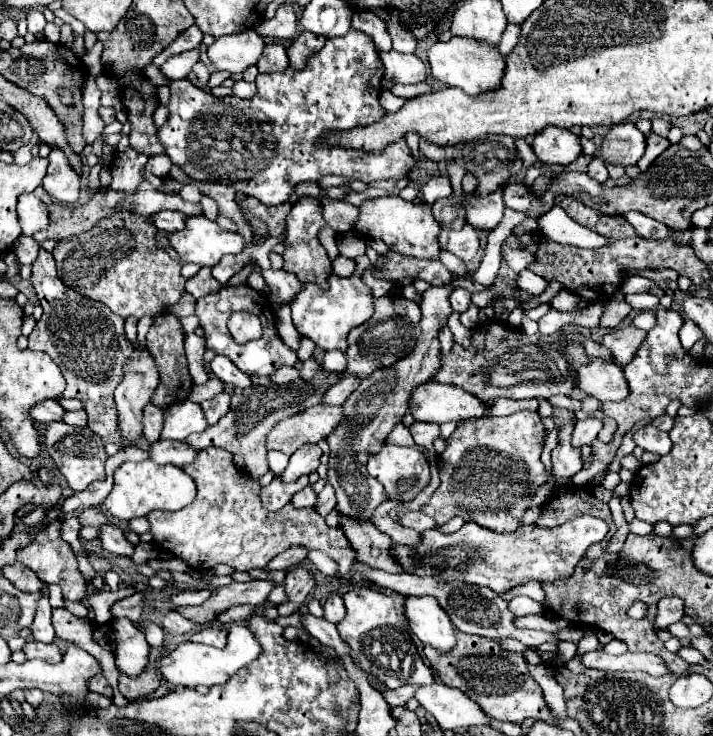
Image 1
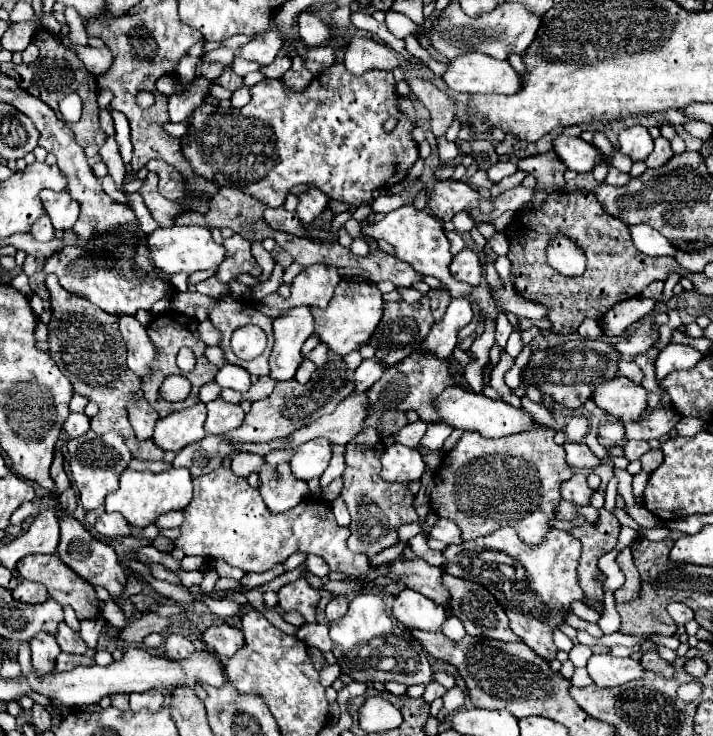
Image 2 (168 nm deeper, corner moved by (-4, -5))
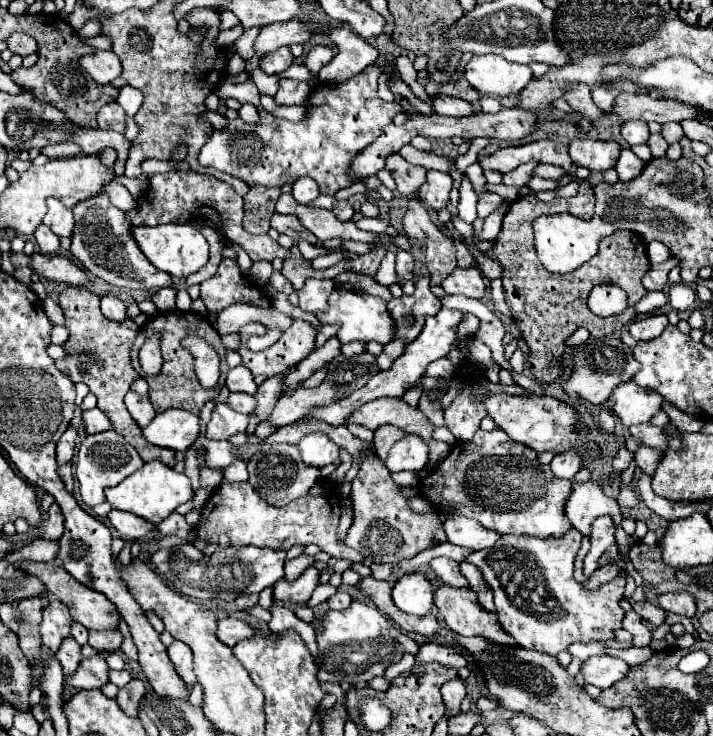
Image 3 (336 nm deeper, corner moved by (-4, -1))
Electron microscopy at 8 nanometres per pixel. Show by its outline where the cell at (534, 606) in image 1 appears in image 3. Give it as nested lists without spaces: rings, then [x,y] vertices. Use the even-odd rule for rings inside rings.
[[[632,646],[626,650],[605,650],[605,653],[610,656],[622,658],[630,667],[643,664],[652,657],[654,651],[650,646],[635,647]]]

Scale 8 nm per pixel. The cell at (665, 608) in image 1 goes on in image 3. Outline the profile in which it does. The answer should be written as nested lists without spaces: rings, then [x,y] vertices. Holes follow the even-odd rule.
[[[686,592],[662,594],[660,596],[660,608],[664,608],[666,612],[674,612],[674,614],[686,616],[686,618],[694,618],[696,616],[696,602]]]

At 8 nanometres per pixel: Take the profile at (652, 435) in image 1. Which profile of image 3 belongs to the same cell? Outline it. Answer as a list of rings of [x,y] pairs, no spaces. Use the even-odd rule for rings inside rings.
[[[620,448],[620,450],[618,450],[618,454],[616,454],[616,456],[614,456],[614,460],[612,460],[614,474],[620,474],[624,468],[628,468],[628,464],[632,462],[632,458],[634,458],[634,454],[632,454],[628,448]]]

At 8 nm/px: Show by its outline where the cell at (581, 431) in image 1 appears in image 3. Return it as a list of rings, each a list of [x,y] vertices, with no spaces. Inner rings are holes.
[[[572,450],[556,454],[550,462],[550,468],[556,478],[574,478],[574,474],[582,468],[582,456]]]

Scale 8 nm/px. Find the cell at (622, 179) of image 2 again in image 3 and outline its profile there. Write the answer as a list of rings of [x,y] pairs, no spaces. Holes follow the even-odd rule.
[[[624,148],[620,158],[618,158],[618,164],[614,168],[616,168],[618,176],[620,176],[620,182],[628,182],[628,180],[636,178],[642,172],[644,164],[646,162],[642,162],[630,148]]]

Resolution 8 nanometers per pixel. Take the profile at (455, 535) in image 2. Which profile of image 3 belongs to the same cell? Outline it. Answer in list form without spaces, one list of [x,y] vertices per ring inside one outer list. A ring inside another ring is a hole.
[[[450,516],[444,522],[444,530],[448,534],[448,542],[462,546],[462,548],[474,548],[482,550],[486,546],[494,546],[500,538],[498,532],[482,528],[476,520],[464,518],[464,516]]]

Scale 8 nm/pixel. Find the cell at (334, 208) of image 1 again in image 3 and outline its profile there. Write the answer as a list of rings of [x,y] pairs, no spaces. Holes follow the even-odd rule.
[[[387,251],[386,255],[381,261],[374,279],[383,286],[390,287],[392,284],[398,283],[398,277],[395,270],[396,255]]]

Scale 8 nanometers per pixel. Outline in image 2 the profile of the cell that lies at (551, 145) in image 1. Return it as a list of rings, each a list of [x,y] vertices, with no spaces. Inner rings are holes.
[[[560,134],[554,138],[554,150],[566,164],[566,168],[574,172],[592,172],[594,166],[604,162],[602,152],[594,144],[584,142],[582,138]]]

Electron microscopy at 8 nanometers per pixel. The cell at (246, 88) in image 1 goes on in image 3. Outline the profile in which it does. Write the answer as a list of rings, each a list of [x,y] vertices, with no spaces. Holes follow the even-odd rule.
[[[242,104],[240,110],[238,110],[238,116],[244,120],[244,122],[256,122],[258,120],[258,110],[254,104]]]

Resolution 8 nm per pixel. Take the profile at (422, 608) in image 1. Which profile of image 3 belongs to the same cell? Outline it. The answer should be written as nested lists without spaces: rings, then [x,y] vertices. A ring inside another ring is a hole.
[[[420,572],[402,576],[392,588],[392,600],[406,614],[426,616],[434,612],[432,586]]]

